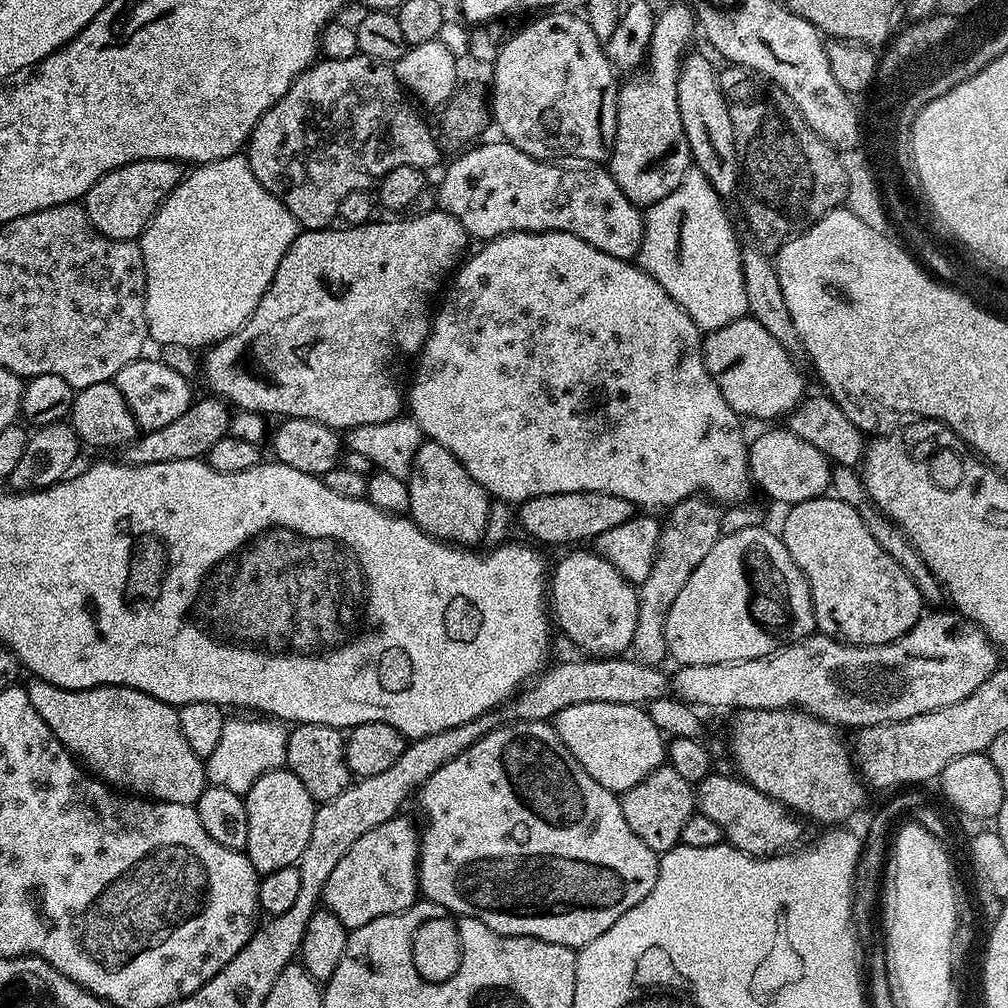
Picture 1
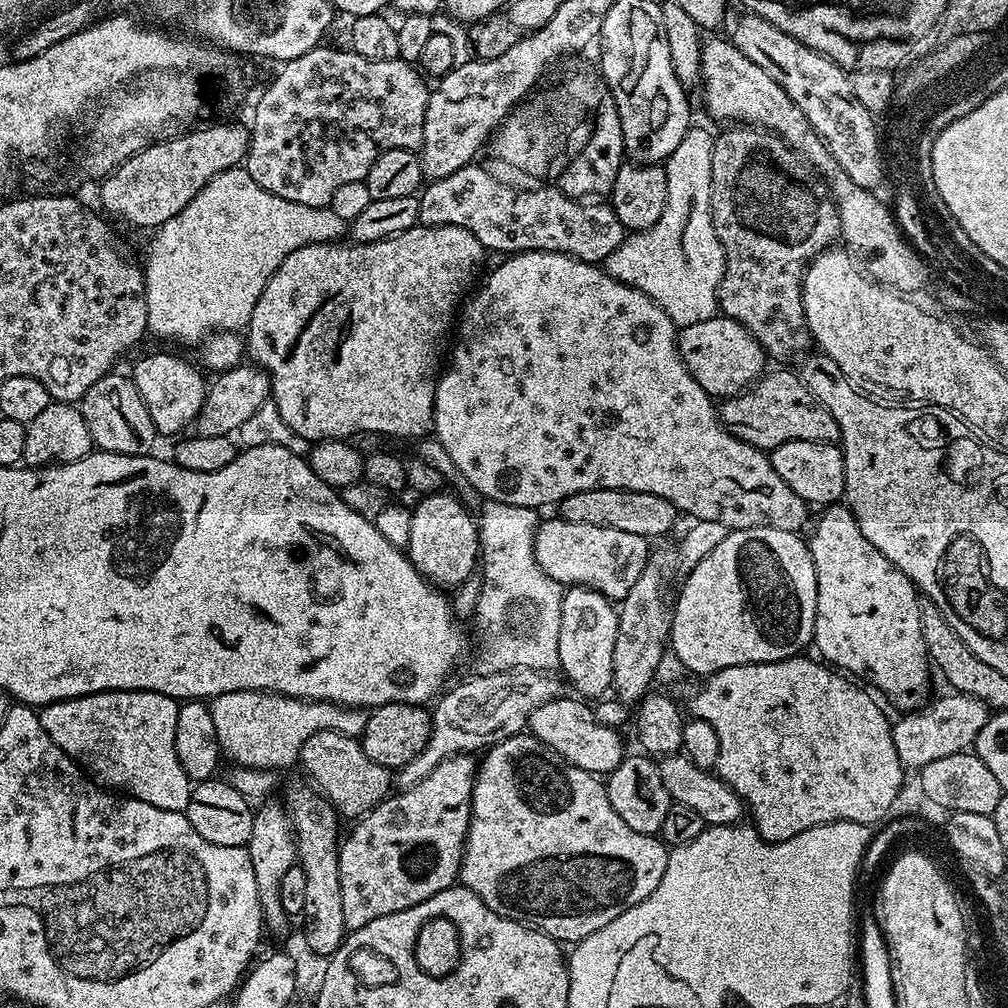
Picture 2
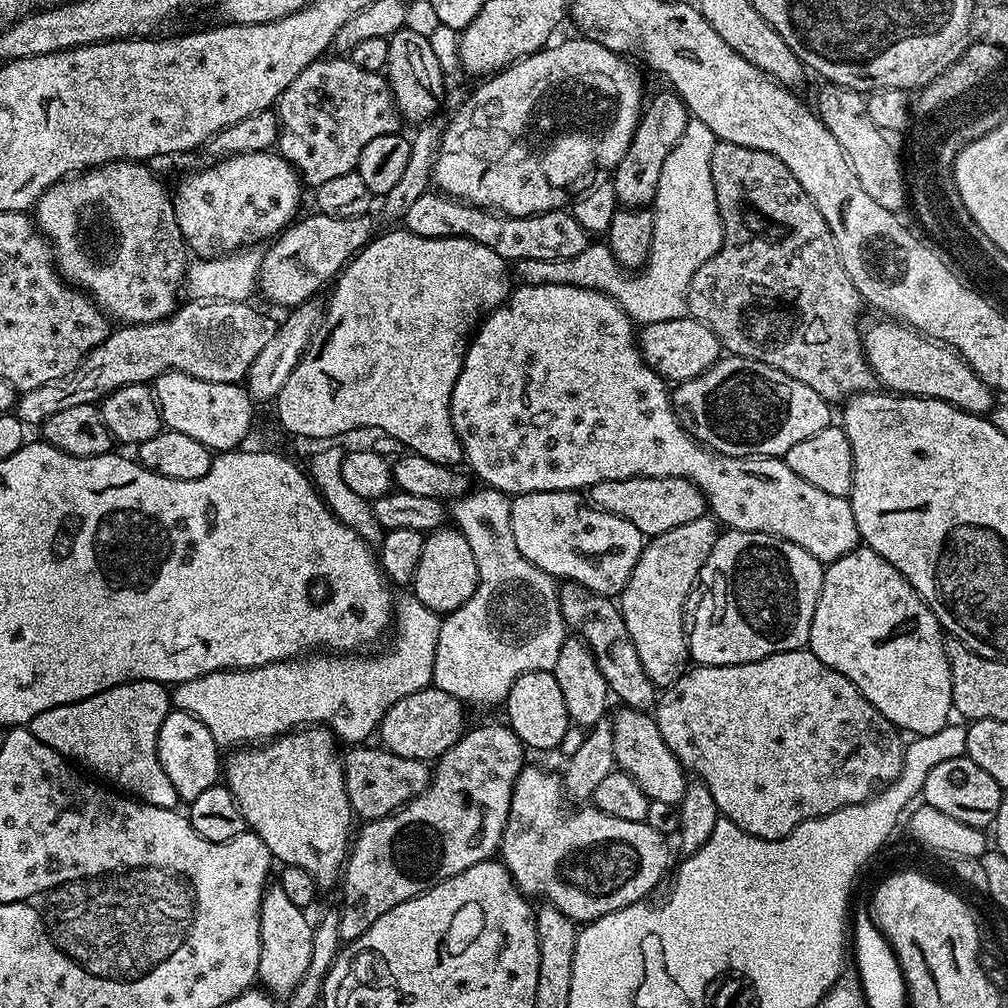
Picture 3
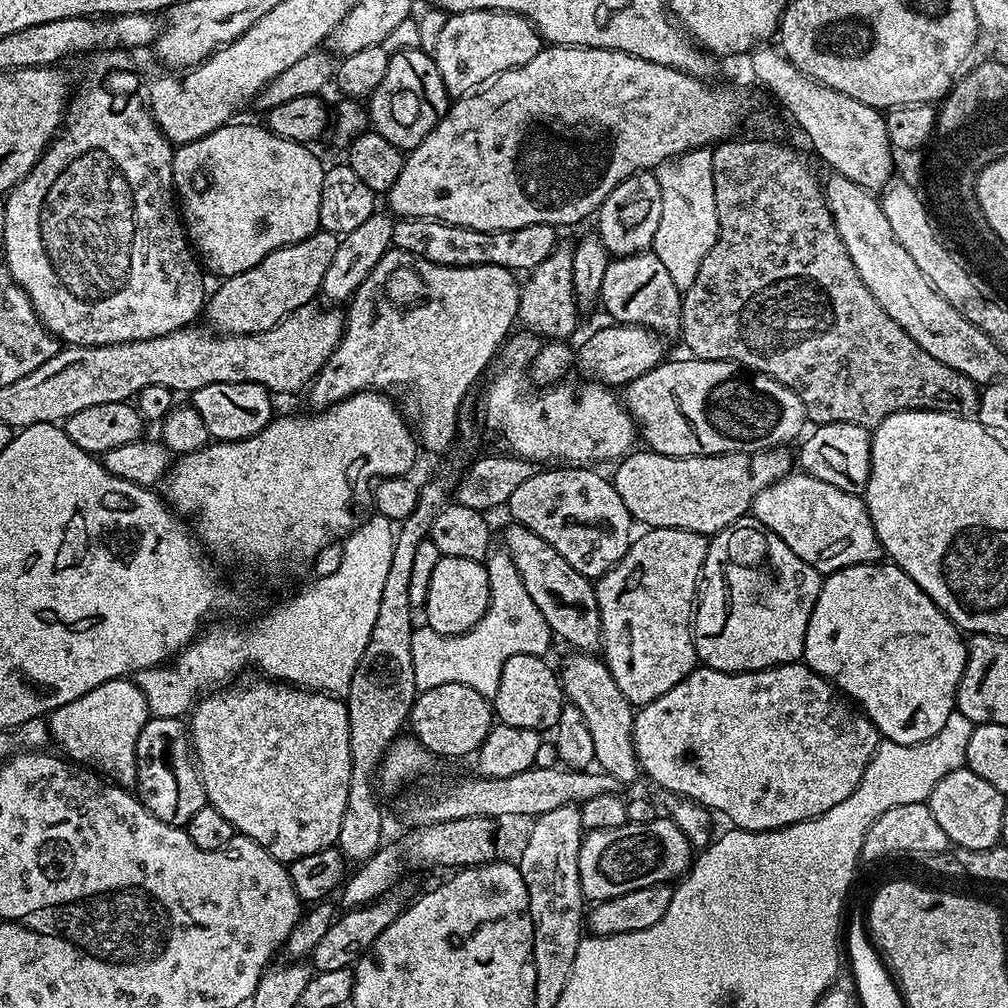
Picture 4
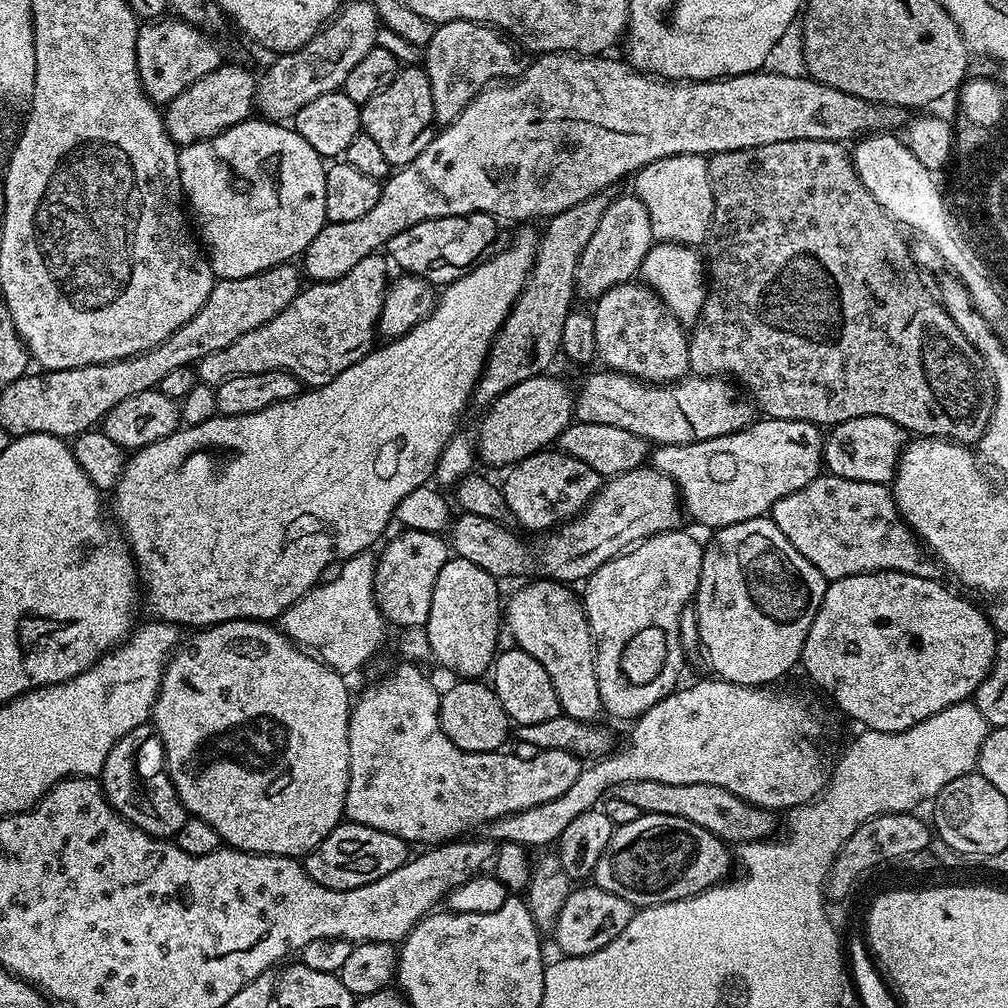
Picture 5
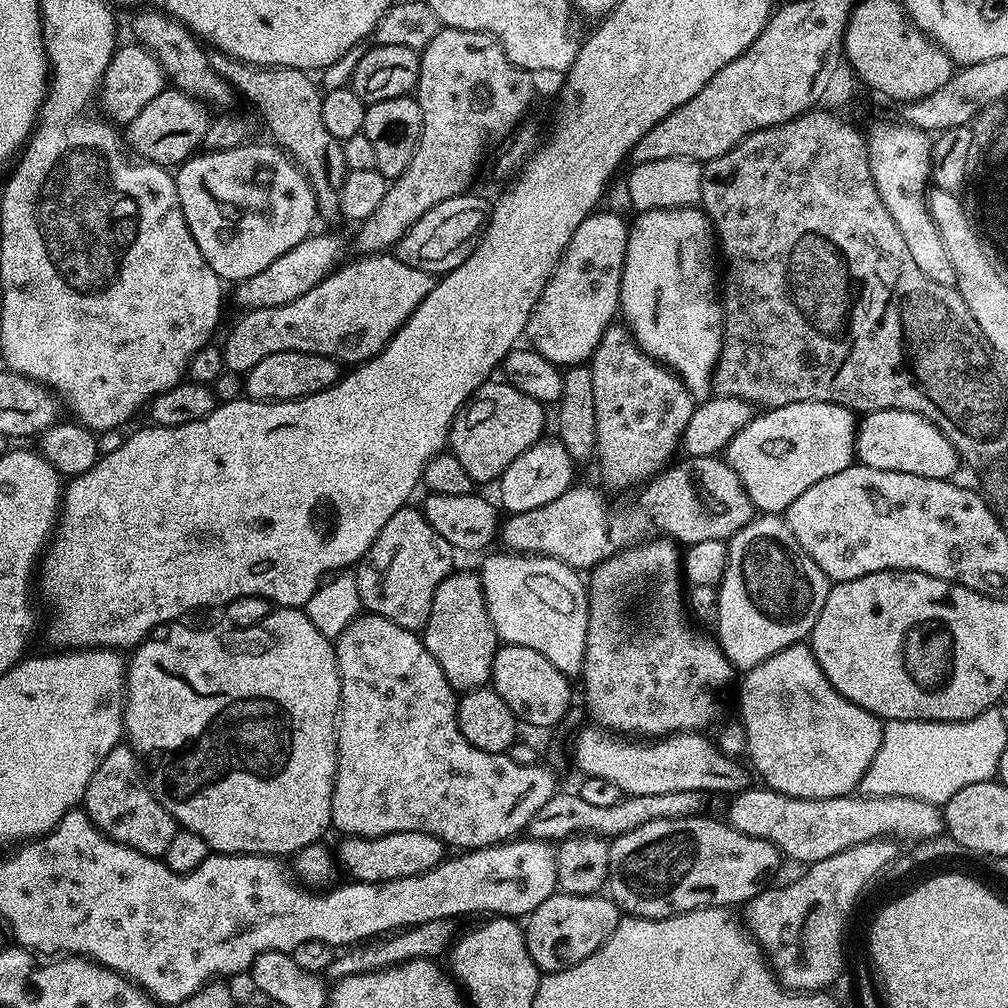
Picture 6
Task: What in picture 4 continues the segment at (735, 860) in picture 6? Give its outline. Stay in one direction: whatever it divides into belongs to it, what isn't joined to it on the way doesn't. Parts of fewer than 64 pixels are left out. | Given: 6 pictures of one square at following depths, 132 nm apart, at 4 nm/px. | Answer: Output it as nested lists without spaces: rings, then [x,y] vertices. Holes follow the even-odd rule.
[[[657,818],[645,824],[627,823],[614,830],[588,832],[580,842],[578,854],[580,885],[589,901],[601,902],[642,890],[643,887],[676,882],[693,867],[692,854],[694,847],[686,834],[669,818]]]

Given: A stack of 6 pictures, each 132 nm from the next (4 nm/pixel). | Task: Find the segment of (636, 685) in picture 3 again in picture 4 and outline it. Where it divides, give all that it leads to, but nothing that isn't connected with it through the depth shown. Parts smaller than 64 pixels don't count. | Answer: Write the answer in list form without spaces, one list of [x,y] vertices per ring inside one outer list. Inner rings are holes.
[[[512,522],[504,532],[503,547],[510,554],[514,566],[518,566],[518,574],[522,574],[522,582],[529,592],[534,606],[542,610],[542,618],[552,627],[553,633],[560,636],[572,649],[580,654],[592,654],[601,647],[600,611],[593,581],[589,577],[578,574],[550,542],[538,538],[534,530]]]

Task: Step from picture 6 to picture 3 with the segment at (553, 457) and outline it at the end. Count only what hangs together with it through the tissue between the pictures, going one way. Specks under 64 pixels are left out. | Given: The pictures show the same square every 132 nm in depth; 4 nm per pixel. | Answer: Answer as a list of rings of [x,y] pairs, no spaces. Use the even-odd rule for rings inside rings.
[[[579,491],[575,492],[531,492],[521,496],[511,497],[512,505],[510,506],[510,530],[514,530],[514,543],[518,545],[518,550],[522,550],[522,558],[526,558],[534,566],[538,566],[548,576],[555,578],[560,582],[571,582],[586,586],[592,592],[597,592],[609,598],[616,598],[621,595],[623,589],[627,586],[631,572],[639,560],[639,556],[644,550],[646,537],[634,526],[634,522],[626,522],[626,518],[615,516],[609,512],[604,512],[601,508],[593,508],[587,499]]]

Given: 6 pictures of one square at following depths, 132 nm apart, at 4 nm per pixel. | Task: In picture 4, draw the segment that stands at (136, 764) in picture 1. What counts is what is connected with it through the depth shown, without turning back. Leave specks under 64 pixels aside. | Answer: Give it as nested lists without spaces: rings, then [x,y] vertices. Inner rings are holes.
[[[121,678],[108,680],[90,690],[90,694],[82,694],[82,698],[54,709],[48,713],[46,723],[51,743],[60,744],[59,751],[69,761],[91,765],[97,773],[114,778],[115,783],[132,786],[136,782],[138,738],[148,719],[150,713],[144,691],[131,679]]]

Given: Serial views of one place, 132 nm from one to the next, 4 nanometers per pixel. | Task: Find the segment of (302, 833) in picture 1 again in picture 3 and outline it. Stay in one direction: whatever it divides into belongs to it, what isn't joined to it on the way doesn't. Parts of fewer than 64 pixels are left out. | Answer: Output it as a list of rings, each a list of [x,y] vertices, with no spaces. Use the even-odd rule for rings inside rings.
[[[272,882],[265,888],[264,898],[260,903],[260,957],[256,974],[263,991],[273,997],[290,997],[307,974],[314,947],[314,924],[313,921],[308,921],[308,915],[305,909],[294,906],[294,902],[290,902],[290,897],[282,890],[280,883]]]

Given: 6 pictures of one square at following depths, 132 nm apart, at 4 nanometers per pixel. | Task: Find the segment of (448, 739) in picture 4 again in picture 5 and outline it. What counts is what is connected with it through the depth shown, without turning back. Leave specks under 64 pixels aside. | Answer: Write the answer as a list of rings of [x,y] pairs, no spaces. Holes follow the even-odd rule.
[[[460,678],[452,683],[456,684],[440,692],[440,725],[446,738],[464,752],[501,751],[507,745],[510,721],[496,691],[480,678]]]

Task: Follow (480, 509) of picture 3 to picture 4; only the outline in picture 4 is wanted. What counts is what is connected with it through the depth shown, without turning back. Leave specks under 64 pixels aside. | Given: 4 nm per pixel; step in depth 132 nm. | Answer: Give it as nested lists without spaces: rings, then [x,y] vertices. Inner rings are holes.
[[[507,550],[493,551],[486,561],[488,570],[488,585],[490,586],[490,602],[486,614],[482,614],[482,618],[476,623],[468,632],[463,632],[457,636],[443,636],[438,634],[438,630],[429,628],[427,626],[413,627],[412,637],[410,638],[410,662],[414,662],[414,682],[420,692],[430,690],[434,686],[446,686],[446,682],[462,682],[462,686],[471,686],[472,689],[478,690],[478,694],[487,696],[489,698],[495,697],[498,690],[498,682],[502,682],[502,666],[506,666],[509,658],[514,658],[514,654],[534,654],[535,656],[544,656],[547,653],[547,648],[551,646],[554,641],[554,633],[552,627],[546,622],[546,618],[542,618],[542,610],[538,610],[538,606],[534,606],[534,601],[531,600],[529,592],[526,591],[526,586],[522,582],[522,574],[518,574],[518,566],[514,566],[514,562],[510,558]]]

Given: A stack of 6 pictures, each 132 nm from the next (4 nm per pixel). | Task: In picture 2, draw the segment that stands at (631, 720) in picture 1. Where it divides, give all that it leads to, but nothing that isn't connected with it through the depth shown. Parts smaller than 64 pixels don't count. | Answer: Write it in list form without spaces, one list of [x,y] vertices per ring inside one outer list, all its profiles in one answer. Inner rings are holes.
[[[561,694],[555,700],[546,702],[534,710],[528,719],[527,731],[536,736],[557,752],[561,760],[578,766],[593,774],[607,774],[616,769],[624,760],[626,749],[624,740],[616,733],[617,729],[610,724],[604,724],[587,708],[585,701],[580,698],[571,700],[567,694]]]

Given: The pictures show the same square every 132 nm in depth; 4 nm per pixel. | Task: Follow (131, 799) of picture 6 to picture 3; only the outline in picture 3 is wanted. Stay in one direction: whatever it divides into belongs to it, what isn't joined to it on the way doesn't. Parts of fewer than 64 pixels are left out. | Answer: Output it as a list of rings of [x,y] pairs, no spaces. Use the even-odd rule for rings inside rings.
[[[179,710],[169,711],[162,722],[160,731],[160,761],[162,770],[166,770],[166,778],[176,788],[181,801],[191,802],[202,794],[202,790],[213,788],[222,776],[222,749],[216,743],[214,734],[194,714],[186,714]]]

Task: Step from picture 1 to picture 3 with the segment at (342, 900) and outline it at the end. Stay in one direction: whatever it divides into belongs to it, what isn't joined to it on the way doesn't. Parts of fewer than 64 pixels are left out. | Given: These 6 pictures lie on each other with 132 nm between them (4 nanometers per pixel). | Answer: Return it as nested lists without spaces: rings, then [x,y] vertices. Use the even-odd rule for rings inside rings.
[[[507,723],[500,724],[484,724],[481,728],[469,727],[464,735],[460,737],[458,742],[454,742],[454,746],[450,746],[450,750],[446,750],[446,754],[442,754],[438,763],[435,765],[432,782],[423,794],[415,796],[411,802],[405,804],[403,808],[392,812],[386,818],[381,820],[369,820],[363,825],[364,829],[360,833],[355,833],[354,839],[350,844],[350,851],[346,861],[346,871],[342,876],[342,888],[344,884],[344,909],[339,909],[338,915],[341,918],[341,938],[342,941],[357,940],[362,934],[366,934],[366,930],[370,930],[370,926],[374,926],[374,922],[378,922],[378,918],[382,918],[382,914],[386,914],[386,910],[394,910],[394,906],[398,906],[402,902],[406,902],[410,898],[420,896],[427,888],[432,888],[439,884],[441,880],[450,878],[454,874],[462,874],[462,870],[466,870],[470,866],[474,866],[478,862],[487,860],[497,855],[500,847],[500,839],[504,836],[504,827],[508,821],[510,814],[510,802],[512,801],[512,791],[516,785],[521,770],[526,767],[526,749],[524,743],[512,733],[512,729]]]

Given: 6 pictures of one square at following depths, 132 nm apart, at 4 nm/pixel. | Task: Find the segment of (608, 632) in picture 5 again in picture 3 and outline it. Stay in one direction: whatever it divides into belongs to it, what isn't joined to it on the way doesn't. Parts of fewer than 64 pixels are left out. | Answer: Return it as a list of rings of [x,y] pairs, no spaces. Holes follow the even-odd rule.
[[[705,516],[668,530],[666,534],[651,537],[619,597],[618,607],[640,662],[658,688],[672,685],[687,671],[690,657],[684,606],[699,581],[701,568],[719,533],[719,523],[713,517]]]

